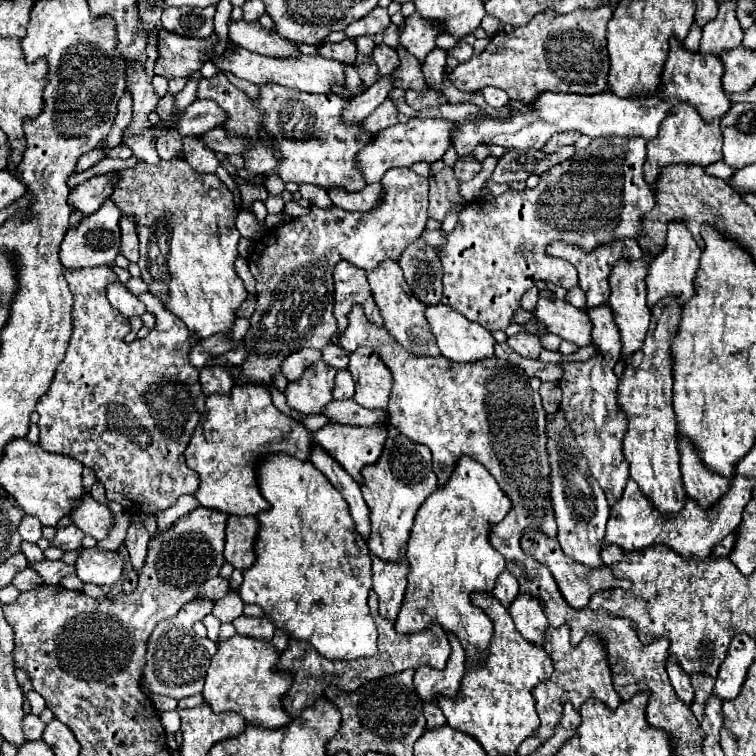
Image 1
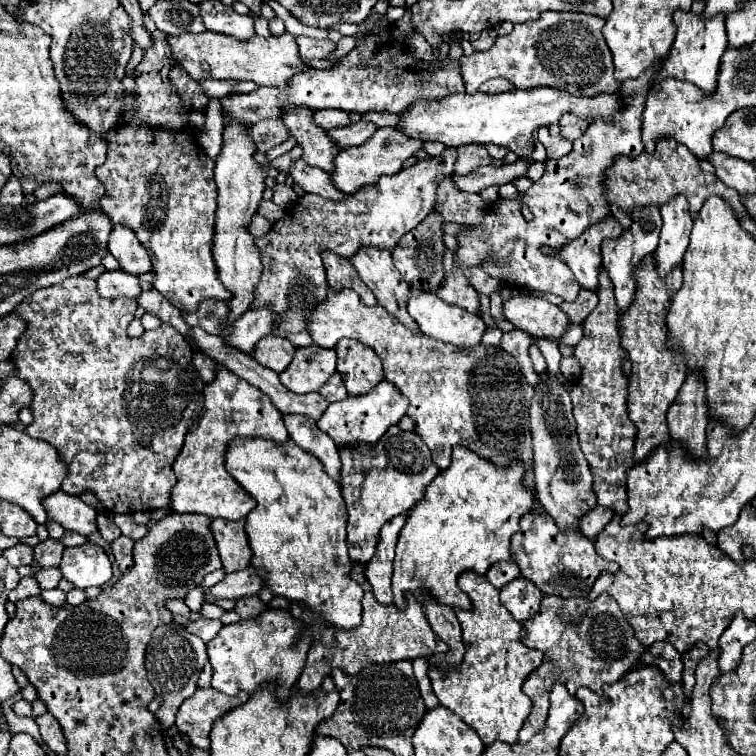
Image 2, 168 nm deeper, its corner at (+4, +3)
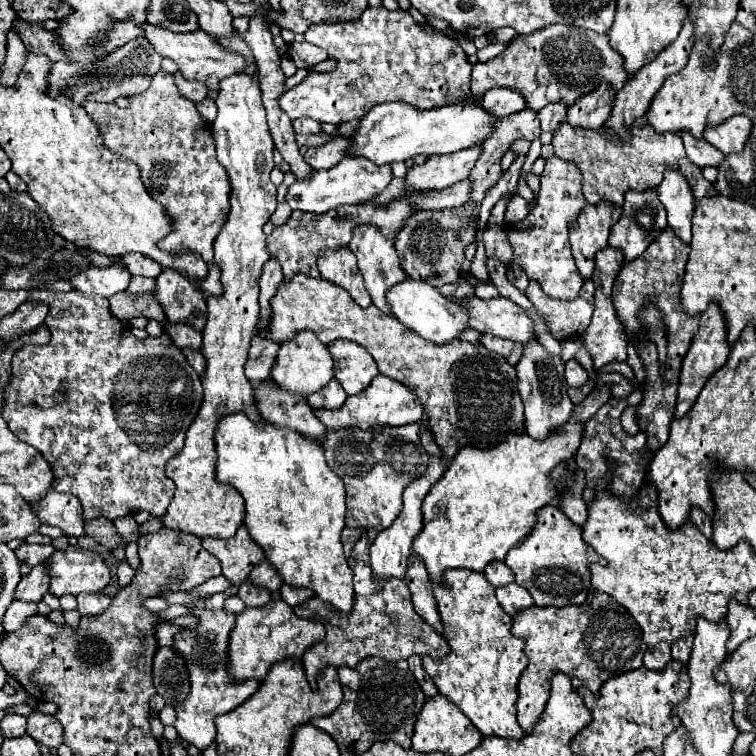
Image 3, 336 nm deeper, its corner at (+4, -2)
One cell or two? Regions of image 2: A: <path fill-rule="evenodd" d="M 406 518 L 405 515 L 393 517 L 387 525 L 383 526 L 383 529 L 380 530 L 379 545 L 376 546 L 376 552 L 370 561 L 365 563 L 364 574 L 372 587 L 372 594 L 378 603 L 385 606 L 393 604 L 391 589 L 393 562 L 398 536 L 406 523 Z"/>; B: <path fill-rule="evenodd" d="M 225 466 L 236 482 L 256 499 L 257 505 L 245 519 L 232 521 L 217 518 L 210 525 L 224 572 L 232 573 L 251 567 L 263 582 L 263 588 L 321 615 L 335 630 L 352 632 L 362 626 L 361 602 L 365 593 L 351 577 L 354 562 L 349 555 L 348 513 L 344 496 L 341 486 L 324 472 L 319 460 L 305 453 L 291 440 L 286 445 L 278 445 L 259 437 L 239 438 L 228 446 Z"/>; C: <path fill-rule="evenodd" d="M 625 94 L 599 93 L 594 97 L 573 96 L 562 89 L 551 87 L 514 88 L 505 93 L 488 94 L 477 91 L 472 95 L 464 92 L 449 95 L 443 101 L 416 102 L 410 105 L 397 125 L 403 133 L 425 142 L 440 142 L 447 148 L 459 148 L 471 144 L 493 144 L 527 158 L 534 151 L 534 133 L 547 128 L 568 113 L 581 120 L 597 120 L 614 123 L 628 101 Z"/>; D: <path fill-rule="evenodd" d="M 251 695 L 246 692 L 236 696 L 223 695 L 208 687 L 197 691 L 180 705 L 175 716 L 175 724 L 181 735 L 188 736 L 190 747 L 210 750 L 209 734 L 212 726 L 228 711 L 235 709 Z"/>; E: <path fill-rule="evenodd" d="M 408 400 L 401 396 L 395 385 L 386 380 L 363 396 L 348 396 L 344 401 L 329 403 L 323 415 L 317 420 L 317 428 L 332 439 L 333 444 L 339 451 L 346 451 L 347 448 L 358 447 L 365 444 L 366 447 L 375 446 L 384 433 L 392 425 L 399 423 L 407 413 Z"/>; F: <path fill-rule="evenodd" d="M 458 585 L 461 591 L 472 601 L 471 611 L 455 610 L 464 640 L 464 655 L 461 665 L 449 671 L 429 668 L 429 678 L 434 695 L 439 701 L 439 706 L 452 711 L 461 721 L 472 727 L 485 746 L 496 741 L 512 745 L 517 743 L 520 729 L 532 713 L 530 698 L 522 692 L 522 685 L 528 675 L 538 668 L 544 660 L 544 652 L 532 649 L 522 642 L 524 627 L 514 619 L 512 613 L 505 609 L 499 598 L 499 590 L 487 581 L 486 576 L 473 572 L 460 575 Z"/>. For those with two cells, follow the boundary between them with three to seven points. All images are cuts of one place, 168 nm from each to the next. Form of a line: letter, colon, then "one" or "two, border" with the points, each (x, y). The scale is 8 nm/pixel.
A: one
B: two, border (245, 519), (244, 530), (249, 549), (252, 553), (249, 561), (250, 566)
C: one
D: one
E: one
F: one

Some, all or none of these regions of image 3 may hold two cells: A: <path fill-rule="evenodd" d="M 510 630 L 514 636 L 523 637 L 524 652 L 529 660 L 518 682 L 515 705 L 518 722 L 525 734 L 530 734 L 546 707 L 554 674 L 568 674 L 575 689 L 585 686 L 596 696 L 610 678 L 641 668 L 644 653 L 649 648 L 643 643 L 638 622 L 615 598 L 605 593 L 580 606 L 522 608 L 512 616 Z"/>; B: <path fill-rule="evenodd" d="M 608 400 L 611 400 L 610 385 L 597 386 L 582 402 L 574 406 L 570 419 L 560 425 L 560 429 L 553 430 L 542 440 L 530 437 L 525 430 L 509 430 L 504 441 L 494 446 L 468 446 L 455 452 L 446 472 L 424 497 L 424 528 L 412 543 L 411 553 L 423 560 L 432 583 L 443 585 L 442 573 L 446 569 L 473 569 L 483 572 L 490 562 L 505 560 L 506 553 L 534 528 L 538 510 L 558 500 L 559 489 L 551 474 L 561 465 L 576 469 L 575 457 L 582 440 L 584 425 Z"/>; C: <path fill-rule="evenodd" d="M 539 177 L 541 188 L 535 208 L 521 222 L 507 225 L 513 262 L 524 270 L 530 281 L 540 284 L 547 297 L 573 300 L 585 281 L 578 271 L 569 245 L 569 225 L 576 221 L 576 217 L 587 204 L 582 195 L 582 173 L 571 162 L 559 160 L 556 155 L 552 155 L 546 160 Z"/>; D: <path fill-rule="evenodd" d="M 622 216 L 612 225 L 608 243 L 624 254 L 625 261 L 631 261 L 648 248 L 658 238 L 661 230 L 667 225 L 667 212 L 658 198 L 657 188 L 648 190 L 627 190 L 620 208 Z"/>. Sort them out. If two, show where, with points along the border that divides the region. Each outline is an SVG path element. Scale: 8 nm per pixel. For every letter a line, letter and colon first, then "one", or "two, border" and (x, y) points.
A: one
B: one
C: one
D: one

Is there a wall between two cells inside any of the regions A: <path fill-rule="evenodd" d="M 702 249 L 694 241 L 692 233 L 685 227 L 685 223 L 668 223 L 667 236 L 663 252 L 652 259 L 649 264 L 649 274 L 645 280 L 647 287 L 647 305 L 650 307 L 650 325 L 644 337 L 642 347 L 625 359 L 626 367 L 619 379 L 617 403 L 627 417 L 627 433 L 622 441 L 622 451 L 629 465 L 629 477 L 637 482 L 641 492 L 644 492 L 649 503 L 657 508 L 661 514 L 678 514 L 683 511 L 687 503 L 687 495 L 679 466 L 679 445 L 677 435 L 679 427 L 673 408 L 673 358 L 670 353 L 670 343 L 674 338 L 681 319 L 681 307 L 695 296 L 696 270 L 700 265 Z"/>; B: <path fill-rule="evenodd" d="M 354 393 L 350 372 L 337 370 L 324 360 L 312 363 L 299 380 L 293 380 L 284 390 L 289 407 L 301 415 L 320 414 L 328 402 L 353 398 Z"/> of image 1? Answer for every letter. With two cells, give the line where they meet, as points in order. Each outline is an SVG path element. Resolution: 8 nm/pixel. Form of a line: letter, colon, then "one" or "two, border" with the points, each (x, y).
A: two, border (681, 306), (674, 297), (667, 297), (662, 298), (650, 307)
B: two, border (337, 370), (331, 390), (333, 399)

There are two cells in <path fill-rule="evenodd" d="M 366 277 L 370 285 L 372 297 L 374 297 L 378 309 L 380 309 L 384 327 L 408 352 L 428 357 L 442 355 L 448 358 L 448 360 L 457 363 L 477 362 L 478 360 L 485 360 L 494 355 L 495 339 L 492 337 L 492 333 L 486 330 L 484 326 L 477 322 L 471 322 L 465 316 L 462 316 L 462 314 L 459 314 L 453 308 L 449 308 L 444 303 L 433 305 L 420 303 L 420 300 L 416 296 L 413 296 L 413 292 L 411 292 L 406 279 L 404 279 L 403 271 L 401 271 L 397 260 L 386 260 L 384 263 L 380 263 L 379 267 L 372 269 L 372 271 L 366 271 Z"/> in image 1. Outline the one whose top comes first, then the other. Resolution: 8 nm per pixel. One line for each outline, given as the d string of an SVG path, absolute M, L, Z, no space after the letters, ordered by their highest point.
M386 260L380 263L379 267L366 271L366 277L370 285L372 297L380 309L383 318L384 327L388 333L408 352L420 356L438 357L441 356L436 338L431 332L431 328L426 320L426 305L420 303L420 300L413 296L411 288L404 279L403 271L401 271L397 260Z
M444 303L426 305L426 320L436 338L441 355L457 363L472 363L478 360L485 360L494 355L495 339L492 333L477 322L471 322L453 308Z

